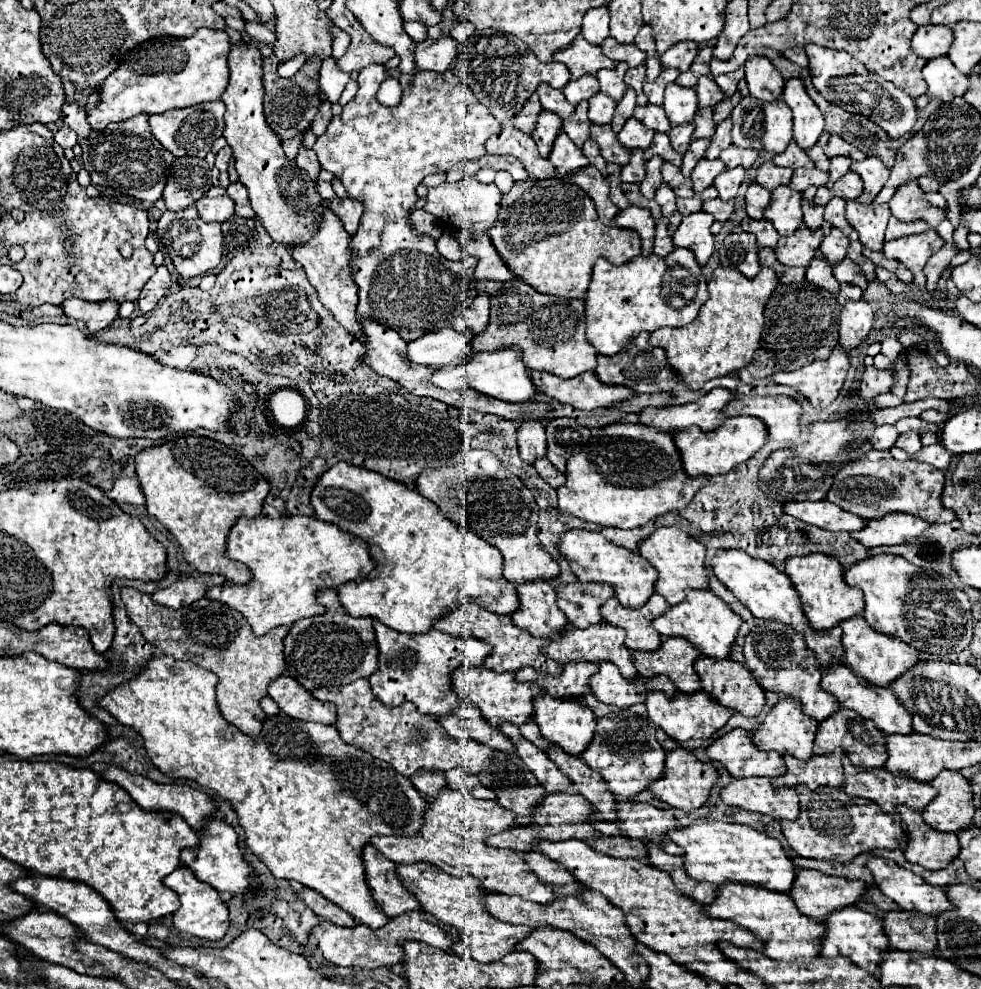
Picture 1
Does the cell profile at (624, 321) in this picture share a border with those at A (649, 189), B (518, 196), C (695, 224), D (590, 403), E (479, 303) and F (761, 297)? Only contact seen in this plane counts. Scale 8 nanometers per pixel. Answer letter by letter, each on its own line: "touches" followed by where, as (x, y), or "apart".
A: apart
B: touches (607, 261)
C: touches (691, 251)
D: apart
E: apart
F: touches (695, 316)

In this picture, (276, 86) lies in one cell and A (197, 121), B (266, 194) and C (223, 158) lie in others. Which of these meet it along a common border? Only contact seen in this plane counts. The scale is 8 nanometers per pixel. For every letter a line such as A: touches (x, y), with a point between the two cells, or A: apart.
A: apart
B: touches (262, 103)
C: apart

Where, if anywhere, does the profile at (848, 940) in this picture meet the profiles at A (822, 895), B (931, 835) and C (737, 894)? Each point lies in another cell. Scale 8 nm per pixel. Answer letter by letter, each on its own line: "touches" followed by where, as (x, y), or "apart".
A: touches (837, 909)
B: apart
C: touches (821, 938)

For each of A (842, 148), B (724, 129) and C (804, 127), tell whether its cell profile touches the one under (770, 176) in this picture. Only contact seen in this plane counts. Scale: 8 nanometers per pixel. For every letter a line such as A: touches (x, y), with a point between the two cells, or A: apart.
A: apart
B: apart
C: apart

